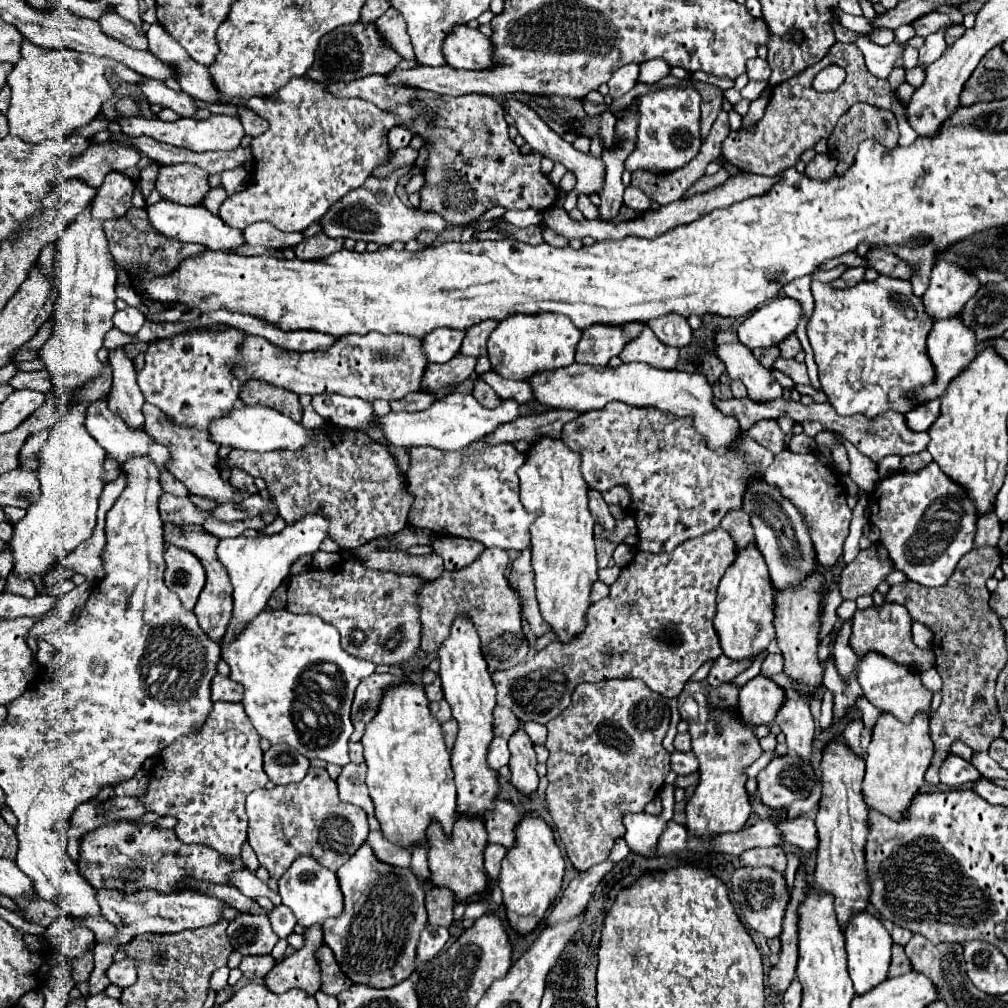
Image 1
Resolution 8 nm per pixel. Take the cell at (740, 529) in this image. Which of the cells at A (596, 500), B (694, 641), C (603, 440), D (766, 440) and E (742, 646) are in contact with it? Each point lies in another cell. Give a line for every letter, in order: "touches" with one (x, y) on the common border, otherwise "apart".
A: apart
B: touches (729, 534)
C: touches (726, 513)
D: apart
E: touches (745, 545)

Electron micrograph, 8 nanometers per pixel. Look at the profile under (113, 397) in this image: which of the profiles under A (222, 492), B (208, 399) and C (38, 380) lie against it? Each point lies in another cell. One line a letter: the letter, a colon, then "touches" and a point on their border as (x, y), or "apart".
A: touches (143, 414)
B: touches (140, 388)
C: apart

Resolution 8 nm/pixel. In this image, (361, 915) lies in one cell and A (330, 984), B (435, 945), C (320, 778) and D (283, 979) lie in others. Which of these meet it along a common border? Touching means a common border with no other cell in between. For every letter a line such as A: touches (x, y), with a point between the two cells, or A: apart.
A: touches (338, 963)
B: touches (417, 943)
C: touches (349, 857)
D: touches (322, 935)

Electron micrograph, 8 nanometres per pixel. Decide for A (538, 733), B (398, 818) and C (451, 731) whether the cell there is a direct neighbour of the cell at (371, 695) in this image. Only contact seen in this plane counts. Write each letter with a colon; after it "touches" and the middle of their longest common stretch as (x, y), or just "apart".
A: apart
B: touches (378, 705)
C: apart

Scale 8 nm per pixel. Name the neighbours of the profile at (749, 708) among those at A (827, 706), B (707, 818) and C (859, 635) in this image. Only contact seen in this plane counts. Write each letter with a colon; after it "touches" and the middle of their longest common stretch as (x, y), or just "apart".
A: apart
B: touches (741, 713)
C: apart

